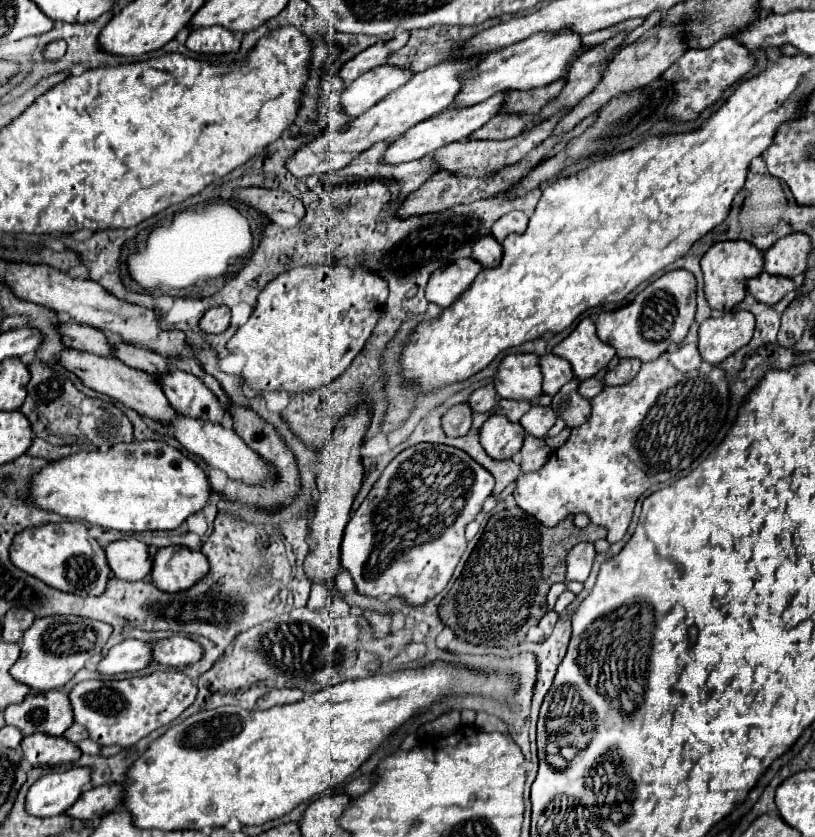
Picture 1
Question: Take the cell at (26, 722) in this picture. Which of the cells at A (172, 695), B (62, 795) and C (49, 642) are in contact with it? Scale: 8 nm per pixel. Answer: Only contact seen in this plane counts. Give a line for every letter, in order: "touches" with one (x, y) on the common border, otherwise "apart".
A: touches (71, 707)
B: apart
C: touches (46, 691)

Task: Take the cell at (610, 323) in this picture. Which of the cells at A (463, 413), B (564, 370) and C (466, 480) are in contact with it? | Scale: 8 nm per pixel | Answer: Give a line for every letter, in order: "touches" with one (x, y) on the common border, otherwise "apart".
A: apart
B: apart
C: apart

